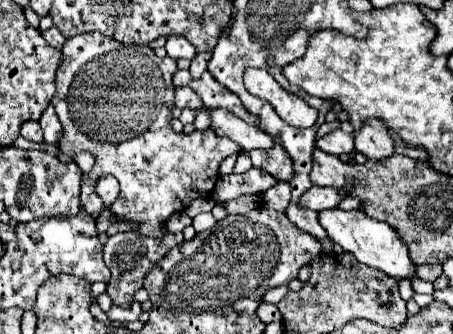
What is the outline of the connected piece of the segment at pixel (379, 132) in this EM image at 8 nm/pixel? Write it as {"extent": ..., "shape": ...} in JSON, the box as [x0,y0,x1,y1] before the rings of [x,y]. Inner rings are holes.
{"extent":[355,118,395,160],"shape":[[[371,118],[363,124],[361,130],[357,130],[355,136],[355,150],[365,154],[367,160],[387,160],[391,154],[395,154],[395,140],[389,134],[387,124],[379,118]]]}

